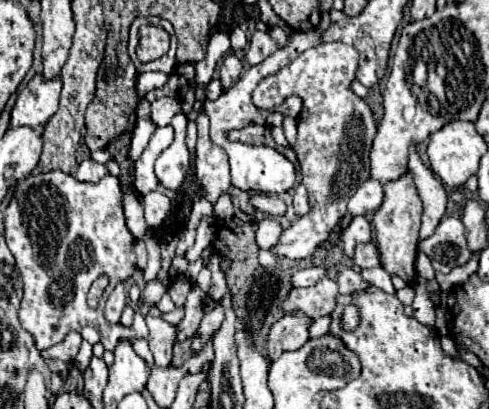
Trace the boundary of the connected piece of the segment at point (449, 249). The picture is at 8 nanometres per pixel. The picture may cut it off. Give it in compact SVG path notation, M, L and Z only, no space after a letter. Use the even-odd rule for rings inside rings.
M444 216L428 240L420 242L420 250L430 258L434 270L448 274L452 268L466 264L472 258L466 230L460 218Z

